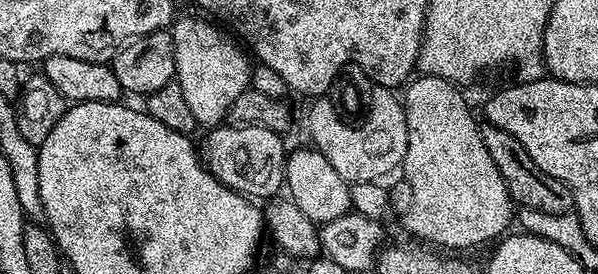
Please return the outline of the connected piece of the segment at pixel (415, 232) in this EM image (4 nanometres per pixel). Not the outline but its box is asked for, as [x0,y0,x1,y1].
[400,74,516,249]

